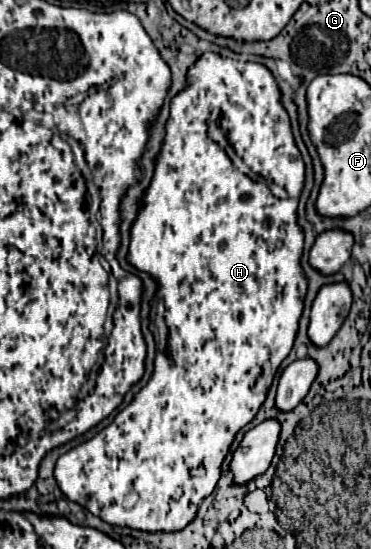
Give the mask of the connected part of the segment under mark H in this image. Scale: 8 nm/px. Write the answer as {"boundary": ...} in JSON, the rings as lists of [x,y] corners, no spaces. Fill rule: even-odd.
{"boundary":[[[206,51],[194,61],[194,65],[190,65],[190,71],[186,73],[186,81],[188,81],[186,87],[182,91],[178,91],[178,95],[174,95],[170,101],[170,119],[166,121],[166,137],[164,137],[164,143],[162,143],[158,157],[154,159],[154,177],[152,177],[150,185],[146,187],[146,191],[142,193],[138,215],[130,227],[130,247],[126,253],[126,261],[132,267],[136,267],[138,271],[148,273],[156,281],[160,293],[164,295],[164,307],[166,307],[164,319],[168,325],[168,351],[156,353],[154,373],[152,373],[150,381],[134,395],[132,403],[126,409],[118,411],[114,421],[108,427],[104,427],[100,433],[96,433],[92,439],[80,443],[78,447],[60,455],[60,459],[56,461],[56,467],[54,467],[54,479],[58,481],[58,487],[62,489],[62,493],[70,501],[82,505],[92,515],[100,517],[102,521],[106,521],[110,525],[132,527],[132,529],[140,529],[140,531],[148,531],[148,533],[182,531],[188,523],[192,523],[196,519],[198,505],[202,503],[202,499],[206,499],[214,491],[214,487],[220,479],[222,463],[230,451],[230,445],[232,445],[236,433],[254,419],[254,415],[258,413],[258,409],[262,407],[262,403],[266,399],[266,393],[272,385],[272,379],[274,379],[280,363],[286,359],[286,355],[292,349],[292,343],[294,343],[296,333],[298,333],[300,315],[304,309],[304,297],[308,291],[308,279],[306,279],[304,269],[302,269],[304,231],[298,225],[298,199],[300,199],[300,193],[302,193],[304,181],[306,181],[306,165],[304,165],[300,149],[296,147],[292,127],[290,127],[290,115],[282,105],[282,93],[280,93],[280,87],[274,79],[272,71],[262,63],[234,61],[234,59],[224,57],[220,53]],[[216,105],[220,105],[220,109],[222,109],[220,119],[218,119],[220,129],[226,133],[228,141],[232,143],[236,153],[242,157],[242,161],[246,161],[246,165],[252,169],[252,173],[256,175],[254,179],[240,173],[232,165],[228,155],[206,137],[204,121],[210,115],[210,109]],[[128,491],[136,491],[140,495],[138,503],[132,509],[122,507],[122,499]]]}

